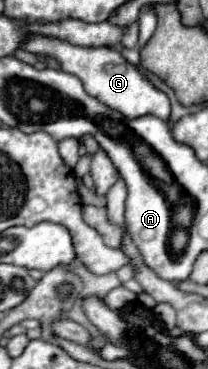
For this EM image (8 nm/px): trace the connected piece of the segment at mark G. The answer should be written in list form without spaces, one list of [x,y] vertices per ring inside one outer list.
[[[31,37],[23,45],[23,49],[47,57],[55,57],[61,63],[61,69],[79,77],[83,81],[85,91],[105,103],[107,107],[119,111],[121,115],[135,119],[143,115],[155,115],[163,121],[169,121],[171,115],[171,103],[169,97],[159,91],[135,65],[131,65],[119,51],[113,47],[77,47],[67,41],[59,39],[47,39],[47,37]]]

